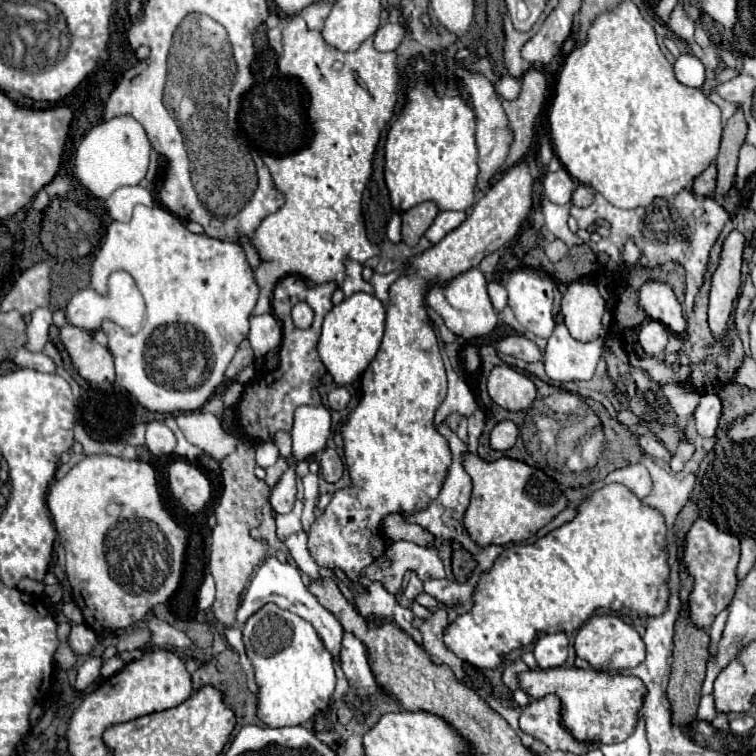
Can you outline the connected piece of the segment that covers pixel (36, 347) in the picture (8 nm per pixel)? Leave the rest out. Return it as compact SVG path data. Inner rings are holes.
M37 308L31 314L31 322L27 326L27 348L31 352L41 352L45 348L49 326L51 326L51 310Z

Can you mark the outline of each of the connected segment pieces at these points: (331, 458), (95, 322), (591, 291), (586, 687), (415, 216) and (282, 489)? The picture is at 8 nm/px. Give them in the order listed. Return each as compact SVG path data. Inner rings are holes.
M326 448L320 458L322 476L328 483L337 482L343 475L343 463L332 448Z
M123 271L115 272L111 275L111 292L107 296L101 296L97 294L93 288L83 288L79 290L67 304L67 310L65 310L65 316L67 320L73 324L73 326L79 326L83 330L97 330L101 326L101 322L105 318L117 322L119 326L123 326L125 330L129 332L137 332L143 324L143 318L145 318L145 302L141 298L141 292L137 290L133 278L129 274L125 274Z
M571 282L561 300L563 322L571 336L579 342L607 338L609 328L601 322L605 310L607 304L593 282Z
M549 668L549 670L527 670L517 676L519 688L529 698L543 698L557 694L563 702L563 724L577 740L599 740L603 744L625 740L637 722L637 710L641 708L645 686L635 676L609 674L581 668Z
M423 202L417 204L413 208L409 208L407 212L401 214L401 236L403 242L407 246L417 246L419 238L425 234L425 230L431 226L433 218L437 216L437 206L433 206L433 202Z
M293 466L281 476L281 480L277 482L277 486L271 490L271 496L269 496L269 502L271 502L271 508L277 512L277 514L287 514L291 512L293 508L293 502L295 502L295 470Z

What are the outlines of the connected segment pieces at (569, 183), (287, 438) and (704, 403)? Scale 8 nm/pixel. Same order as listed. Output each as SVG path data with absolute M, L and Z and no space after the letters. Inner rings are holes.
M561 168L559 172L549 172L543 180L543 188L545 188L545 196L555 202L555 204L567 204L571 200L571 192L575 188L575 180L571 178L571 174Z
M281 432L281 434L275 434L275 446L279 448L279 456L281 458L291 458L291 434L287 432Z
M705 394L699 398L699 406L695 410L697 432L703 438L713 438L717 430L717 422L721 416L721 400L717 394Z

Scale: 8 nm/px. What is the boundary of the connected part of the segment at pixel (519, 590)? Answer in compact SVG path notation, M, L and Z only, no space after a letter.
M613 482L591 492L579 506L571 522L529 544L515 544L495 560L493 568L481 576L475 590L475 606L471 612L449 624L445 644L465 662L477 668L495 668L501 664L501 654L515 648L525 648L541 634L573 632L597 608L639 616L641 620L661 616L669 604L669 554L667 554L667 524L663 514L639 500L625 484Z

